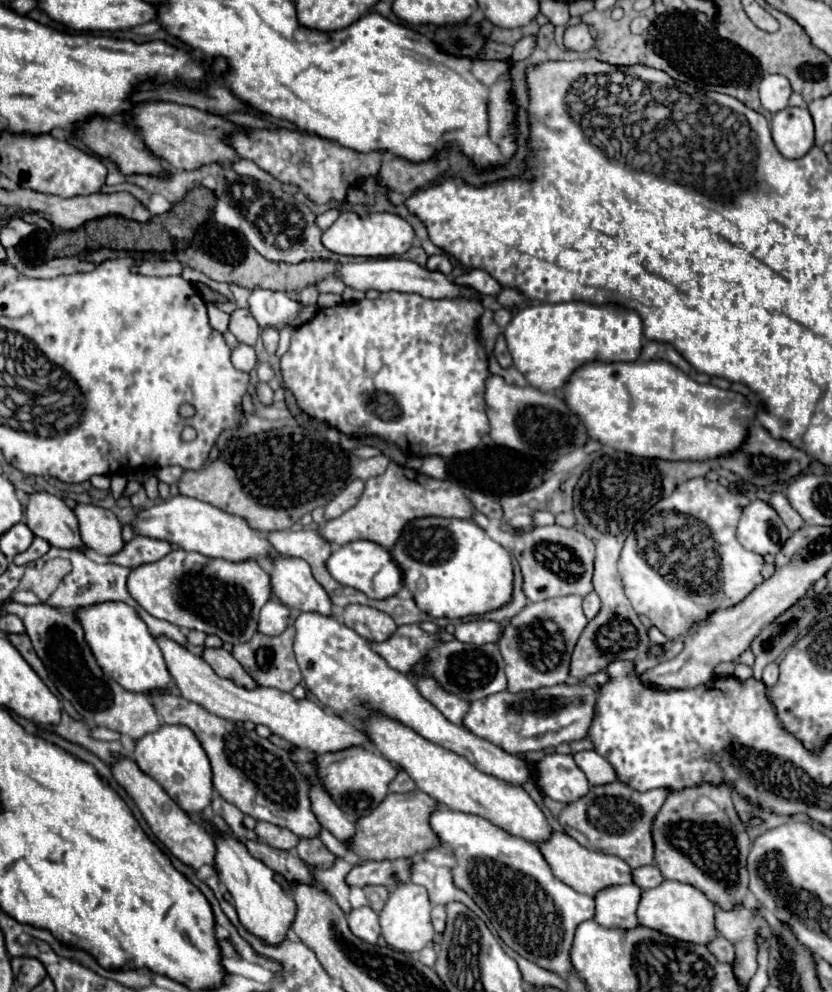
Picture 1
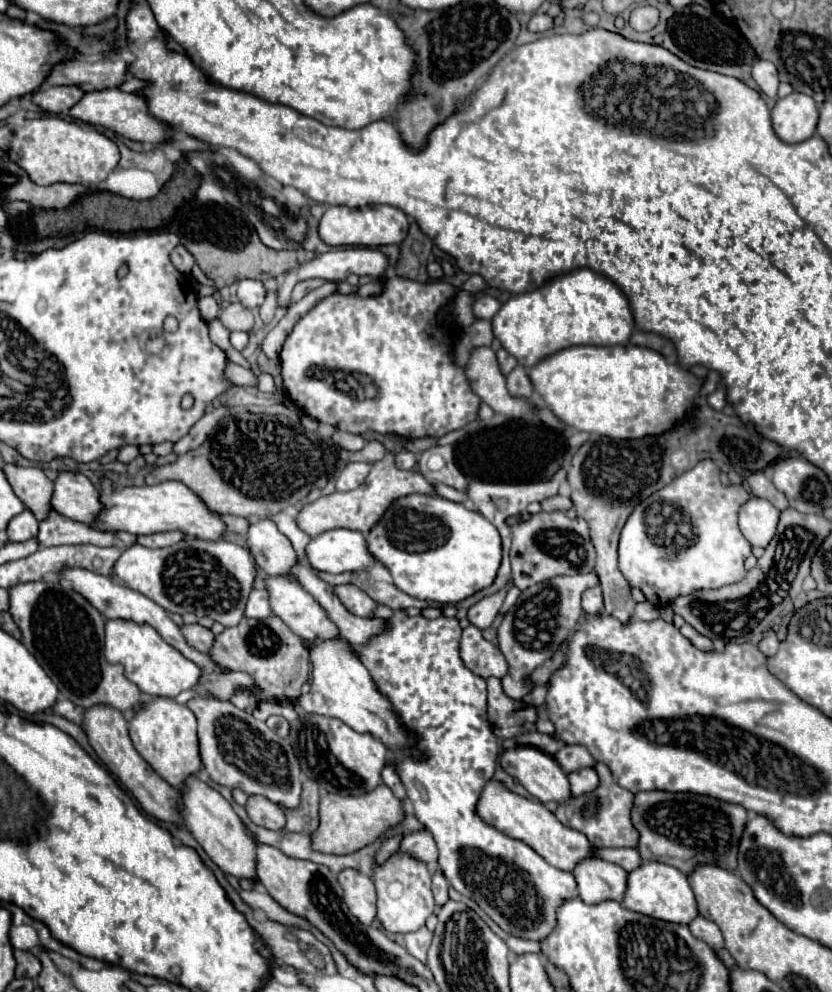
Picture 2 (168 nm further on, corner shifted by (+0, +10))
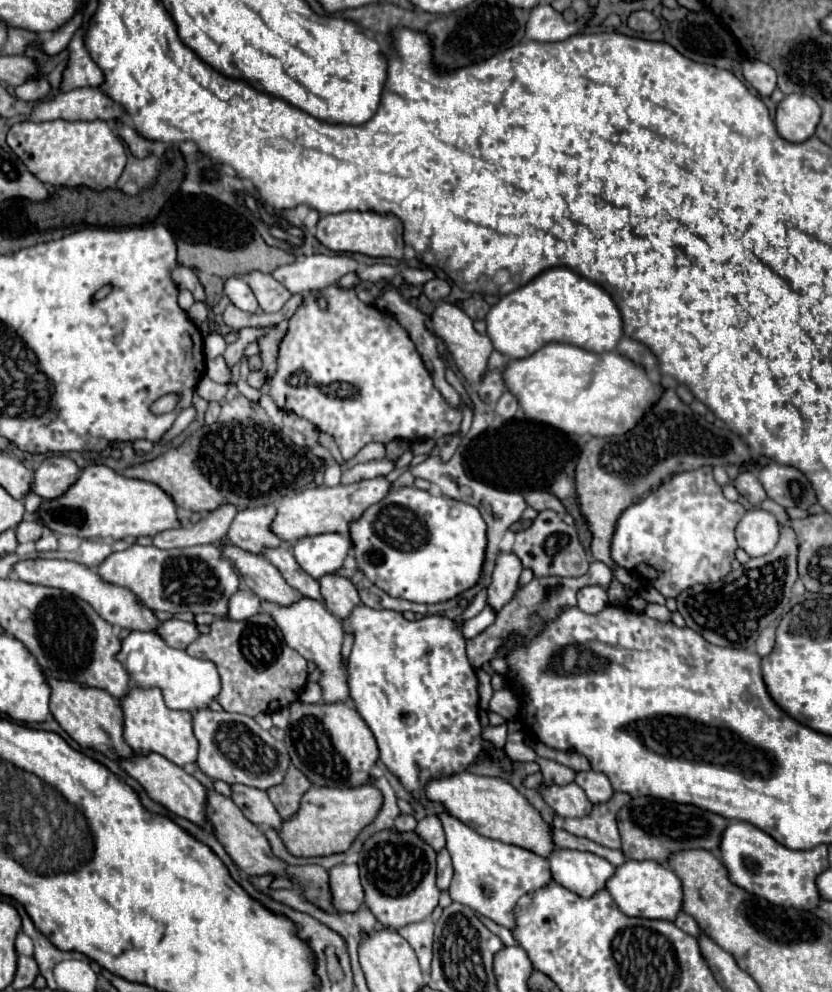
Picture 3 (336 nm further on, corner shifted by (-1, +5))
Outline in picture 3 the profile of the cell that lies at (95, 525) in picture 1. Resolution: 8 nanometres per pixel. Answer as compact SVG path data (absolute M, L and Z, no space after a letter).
M49 456L33 470L31 490L45 500L61 496L79 476L77 464L67 456Z

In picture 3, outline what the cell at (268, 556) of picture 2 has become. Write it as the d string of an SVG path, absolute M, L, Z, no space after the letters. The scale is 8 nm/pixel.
M275 504L259 506L253 510L241 510L231 526L229 526L229 540L253 554L261 554L265 548L277 548L281 540L269 530L269 522L275 516Z

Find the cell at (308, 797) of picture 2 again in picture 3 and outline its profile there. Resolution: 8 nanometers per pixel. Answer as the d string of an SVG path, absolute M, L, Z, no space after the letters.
M291 764L289 770L287 770L287 774L285 774L285 780L281 784L271 786L267 790L267 794L269 794L269 798L271 798L273 806L275 806L275 810L279 812L279 816L283 820L291 818L297 812L299 800L309 790L309 786L311 786L311 782L305 778L305 774L301 774L301 770L297 770Z

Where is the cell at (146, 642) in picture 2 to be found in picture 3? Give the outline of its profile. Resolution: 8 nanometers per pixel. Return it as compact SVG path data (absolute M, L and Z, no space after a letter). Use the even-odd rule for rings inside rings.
M131 632L121 642L121 652L117 656L121 664L127 668L129 676L141 688L161 688L163 698L167 700L167 708L171 710L205 710L221 692L221 678L213 662L193 658L185 650L177 650L167 646L155 632ZM139 652L139 660L129 660L131 654Z

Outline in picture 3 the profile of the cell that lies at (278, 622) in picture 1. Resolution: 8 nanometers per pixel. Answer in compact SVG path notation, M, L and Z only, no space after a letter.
M239 590L237 594L233 594L233 598L229 598L227 616L231 620L251 618L253 614L259 612L259 604L261 604L261 600L257 598L257 594L253 594L251 590Z

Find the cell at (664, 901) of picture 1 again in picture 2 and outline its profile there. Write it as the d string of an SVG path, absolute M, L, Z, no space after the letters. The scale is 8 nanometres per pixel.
M656 861L642 863L638 869L628 873L628 889L622 905L630 911L636 911L654 919L662 919L668 923L680 923L680 925L688 925L692 919L700 915L688 875L680 873L676 867L656 863Z

